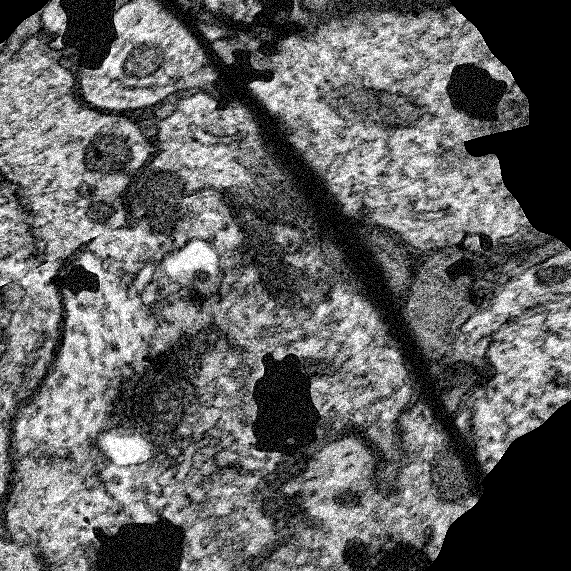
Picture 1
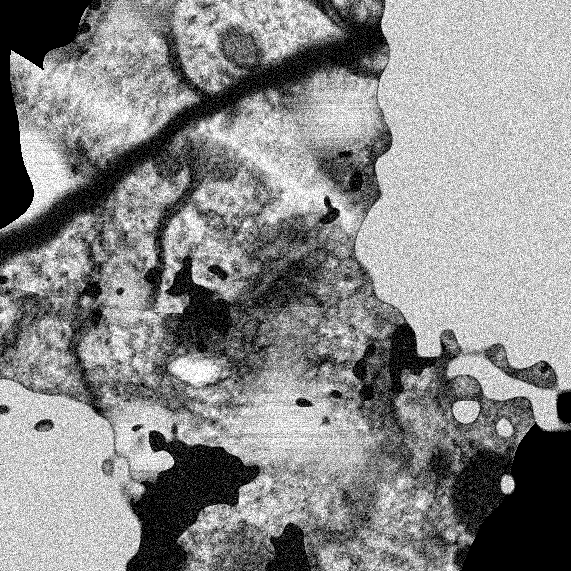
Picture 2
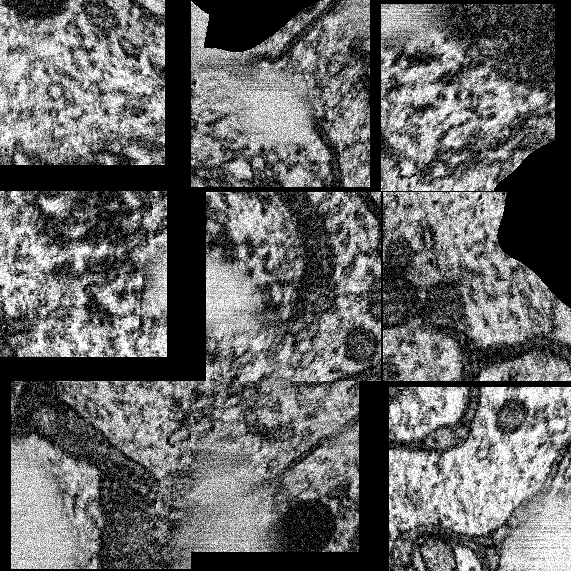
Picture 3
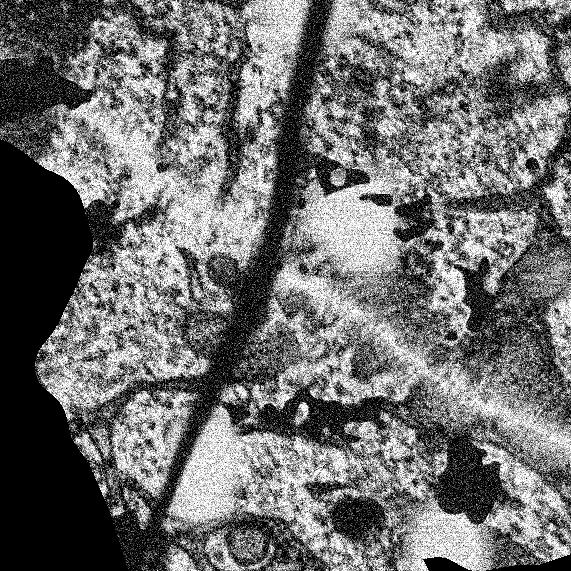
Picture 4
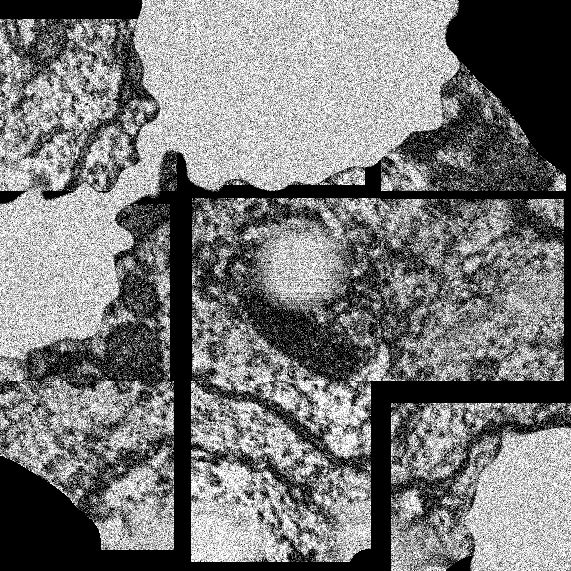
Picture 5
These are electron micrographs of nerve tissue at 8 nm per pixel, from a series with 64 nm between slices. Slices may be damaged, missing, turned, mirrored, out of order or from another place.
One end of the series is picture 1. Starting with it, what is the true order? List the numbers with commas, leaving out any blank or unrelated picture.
1, 2, 5, 4, 3

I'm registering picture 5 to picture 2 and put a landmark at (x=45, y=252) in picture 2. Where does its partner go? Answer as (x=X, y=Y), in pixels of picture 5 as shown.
(x=265, y=508)

